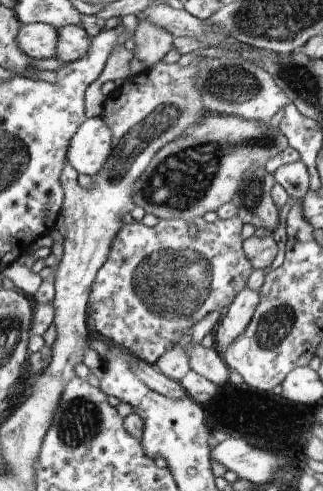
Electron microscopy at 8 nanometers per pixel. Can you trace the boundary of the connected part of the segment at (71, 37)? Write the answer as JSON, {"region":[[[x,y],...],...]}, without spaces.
{"region":[[[65,26],[59,31],[60,41],[53,58],[62,62],[74,62],[82,58],[89,49],[93,37],[81,26]]]}

